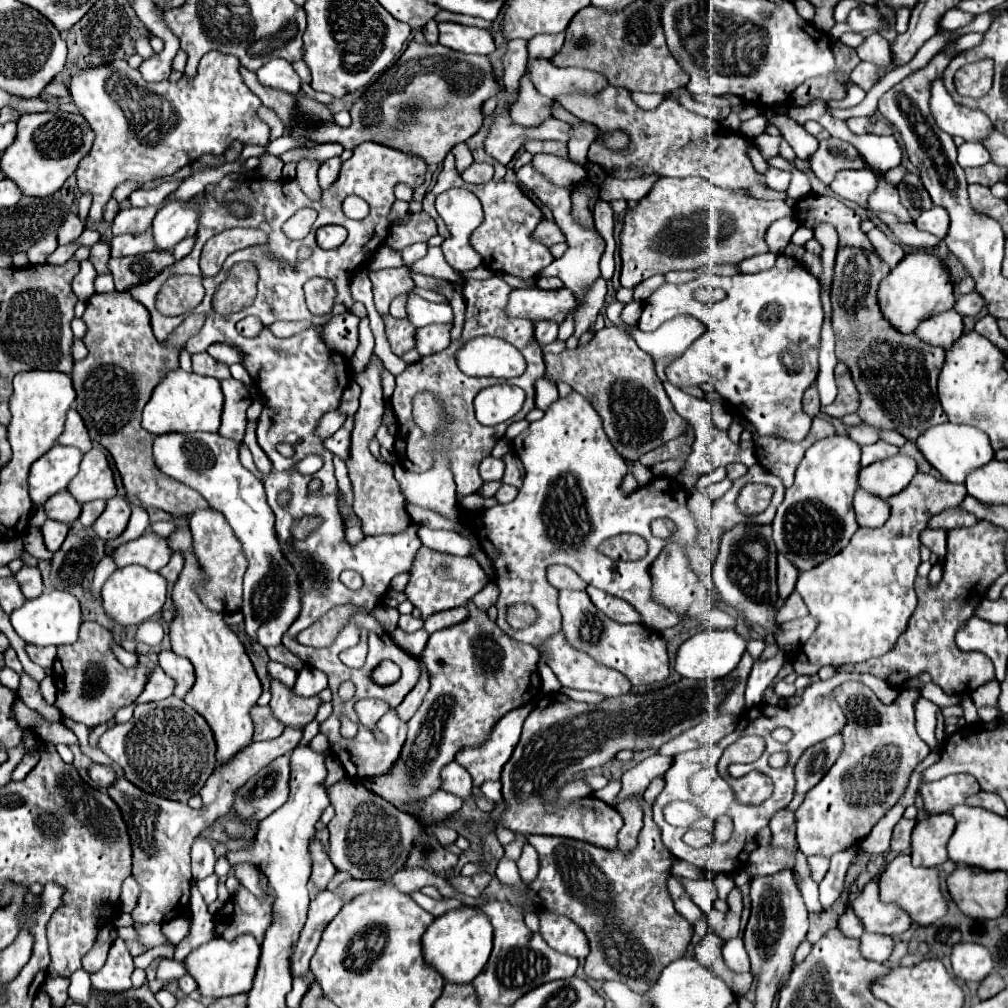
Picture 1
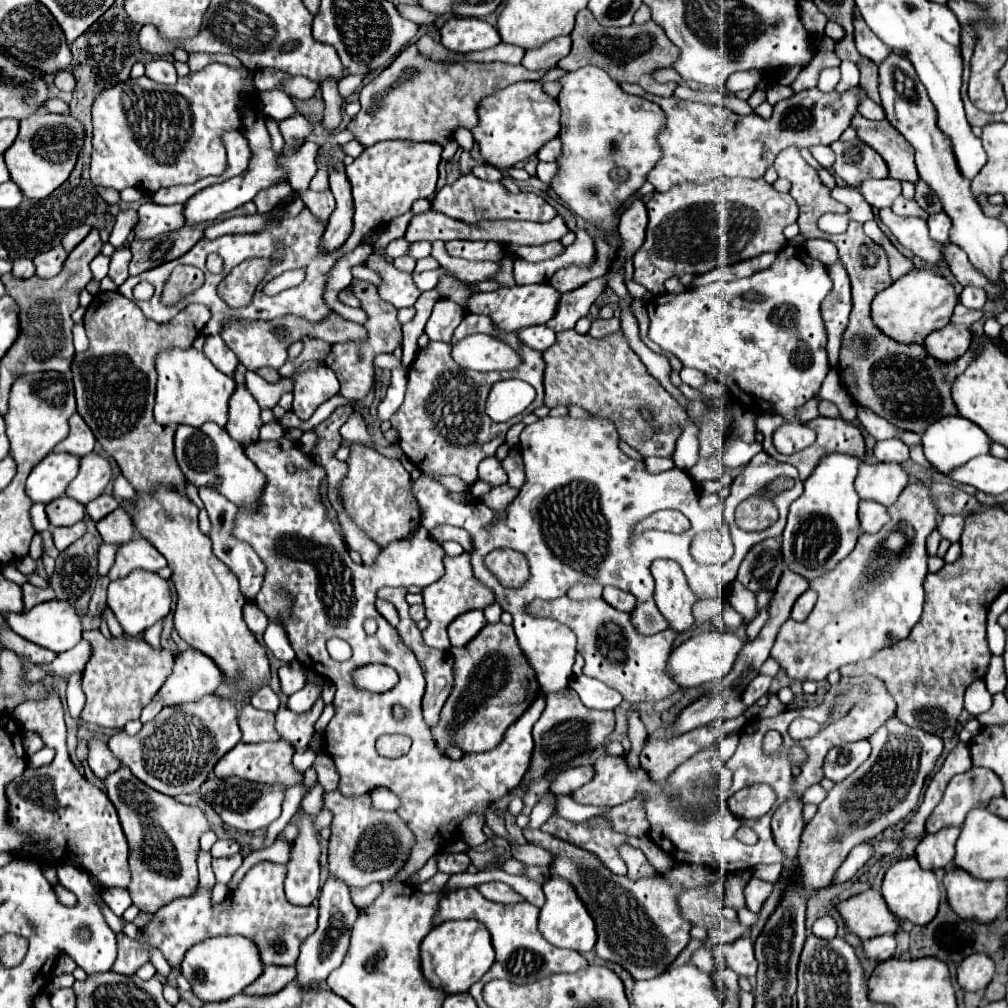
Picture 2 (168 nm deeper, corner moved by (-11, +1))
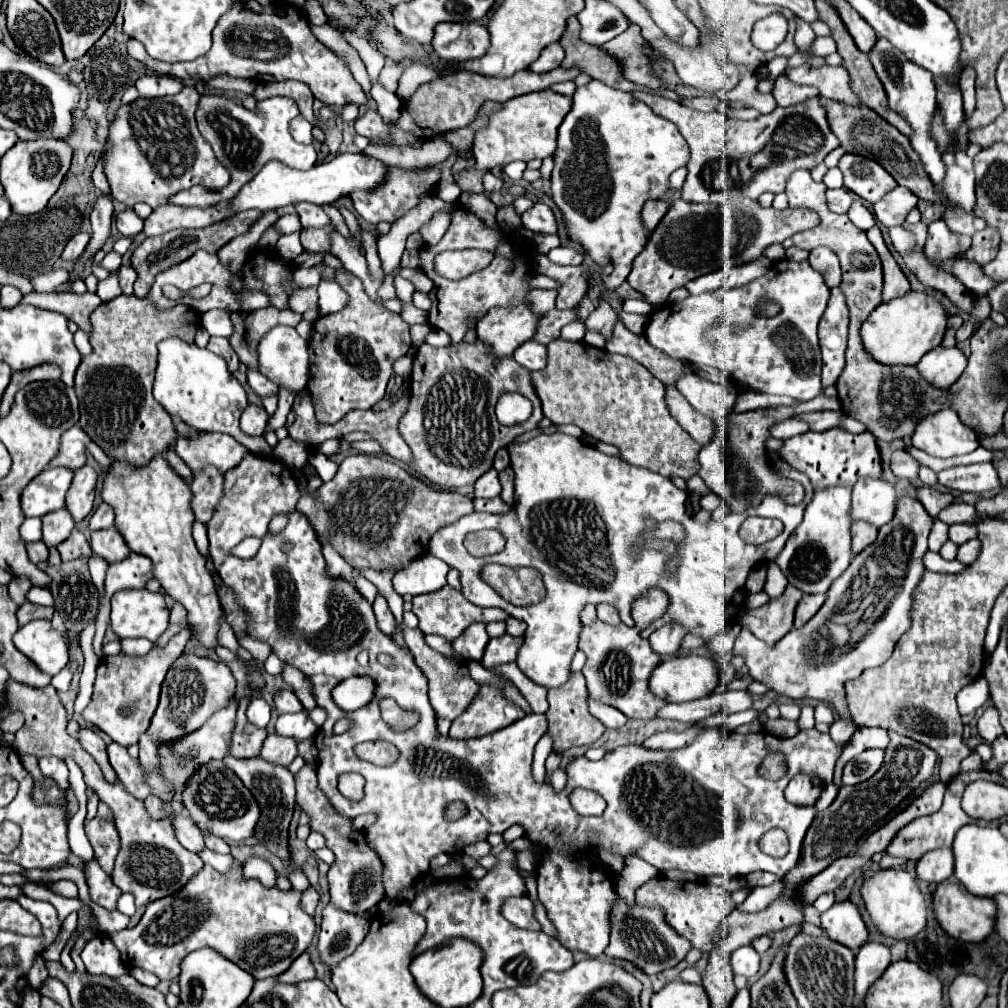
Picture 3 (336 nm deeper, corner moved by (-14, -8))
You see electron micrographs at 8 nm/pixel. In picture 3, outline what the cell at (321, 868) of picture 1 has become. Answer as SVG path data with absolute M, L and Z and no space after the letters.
M327 905L323 909L323 921L317 941L319 959L329 969L349 957L365 939L369 931L369 921L361 915L353 915Z

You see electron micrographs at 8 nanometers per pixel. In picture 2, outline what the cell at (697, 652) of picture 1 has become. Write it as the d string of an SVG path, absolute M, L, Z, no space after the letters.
M712 630L712 632L702 632L698 636L692 636L690 640L676 646L672 650L672 654L668 656L668 676L680 688L694 688L694 686L700 686L706 682L720 680L732 670L736 656L742 650L742 644L744 644L744 640L736 638L732 632Z

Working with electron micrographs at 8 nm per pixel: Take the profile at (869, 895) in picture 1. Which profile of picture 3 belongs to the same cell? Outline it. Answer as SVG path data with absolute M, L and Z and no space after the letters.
M851 901L835 903L829 911L821 913L821 927L831 939L843 943L851 951L859 951L859 947L869 939L869 929Z

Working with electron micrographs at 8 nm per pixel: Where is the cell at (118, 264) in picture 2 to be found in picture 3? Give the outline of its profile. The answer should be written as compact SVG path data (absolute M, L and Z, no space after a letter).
M123 265L119 269L119 283L121 283L121 289L123 289L123 295L133 295L133 283L137 279L137 273L131 265Z

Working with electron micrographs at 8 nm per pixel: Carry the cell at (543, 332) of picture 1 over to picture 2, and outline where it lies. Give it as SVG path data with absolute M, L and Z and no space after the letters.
M540 324L540 326L530 326L530 328L524 328L518 332L518 338L522 344L538 350L538 352L544 352L546 348L550 348L554 342L556 342L556 334L554 330L550 330L548 326Z

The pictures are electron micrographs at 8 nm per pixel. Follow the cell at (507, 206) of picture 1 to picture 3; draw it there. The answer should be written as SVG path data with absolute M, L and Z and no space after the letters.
M535 203L529 211L521 215L523 228L531 229L534 233L557 234L558 224L551 207L545 203Z

